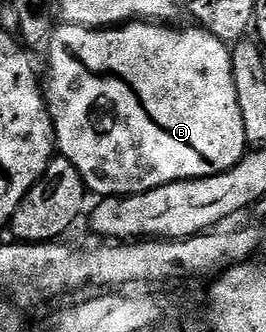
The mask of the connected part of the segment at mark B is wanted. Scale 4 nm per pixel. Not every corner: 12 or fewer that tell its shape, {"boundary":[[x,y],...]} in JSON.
{"boundary":[[59,24],[56,149],[99,198],[248,152],[206,29]]}

